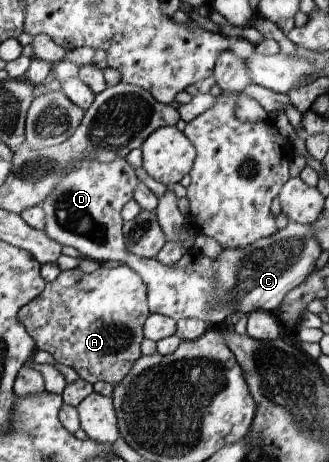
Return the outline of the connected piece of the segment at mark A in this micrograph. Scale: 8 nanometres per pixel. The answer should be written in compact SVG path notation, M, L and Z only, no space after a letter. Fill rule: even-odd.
M124 264L118 266L118 268L105 268L101 266L91 274L82 272L78 267L75 270L62 271L56 280L46 283L46 289L39 297L19 311L19 320L26 330L30 332L31 338L35 340L37 351L46 351L50 353L56 360L56 363L74 369L74 371L78 373L80 379L84 379L86 382L94 384L98 381L104 381L116 387L124 381L124 378L127 377L129 373L131 373L135 363L142 357L141 343L146 339L146 336L143 334L143 327L146 325L147 319L151 317L151 314L146 281L142 276L138 275L134 270L131 270L130 267Z

